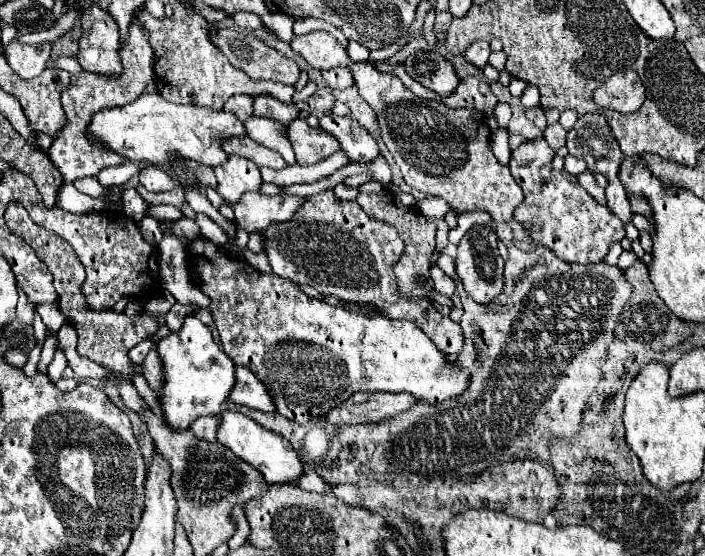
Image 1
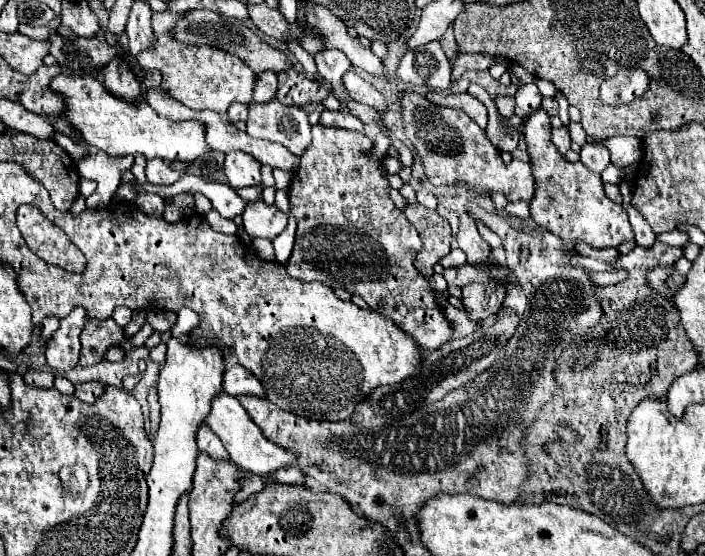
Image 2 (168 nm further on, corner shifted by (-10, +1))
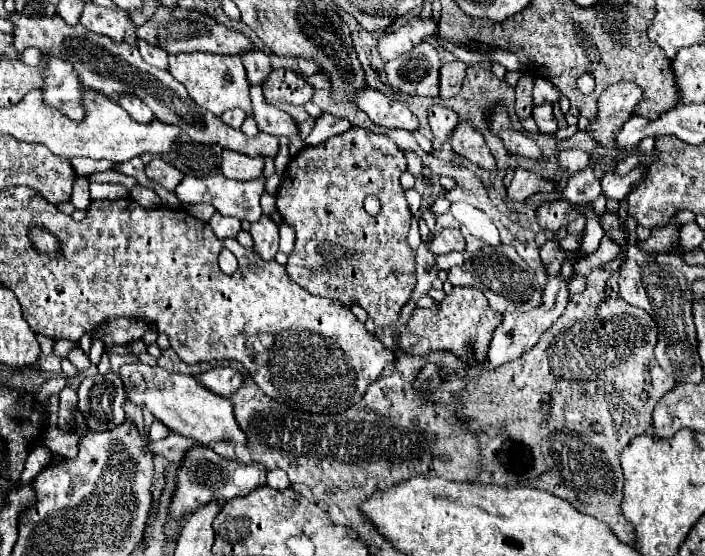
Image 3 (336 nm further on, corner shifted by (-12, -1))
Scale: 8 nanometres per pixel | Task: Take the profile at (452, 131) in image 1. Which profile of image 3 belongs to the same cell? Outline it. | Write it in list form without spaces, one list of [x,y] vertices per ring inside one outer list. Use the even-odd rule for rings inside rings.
[[[468,121],[458,123],[452,135],[452,149],[460,155],[464,155],[468,161],[476,163],[478,167],[496,173],[496,163],[494,157],[490,155],[482,133]]]

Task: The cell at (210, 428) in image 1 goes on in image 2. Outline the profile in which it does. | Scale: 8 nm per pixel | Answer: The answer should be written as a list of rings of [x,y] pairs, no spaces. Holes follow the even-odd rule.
[[[206,423],[200,425],[196,439],[198,439],[198,451],[202,451],[214,459],[226,459],[226,449],[224,449],[222,441],[218,441],[218,437],[212,433],[212,429]]]

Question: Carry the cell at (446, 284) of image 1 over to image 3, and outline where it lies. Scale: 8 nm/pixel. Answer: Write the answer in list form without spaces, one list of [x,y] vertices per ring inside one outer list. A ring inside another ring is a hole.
[[[498,245],[494,251],[484,249],[478,253],[472,253],[464,259],[460,267],[452,267],[448,271],[448,281],[452,285],[468,285],[480,289],[488,303],[490,309],[494,311],[528,311],[534,307],[540,307],[542,301],[542,285],[538,283],[536,271],[528,267],[528,263],[516,253],[512,245]]]

